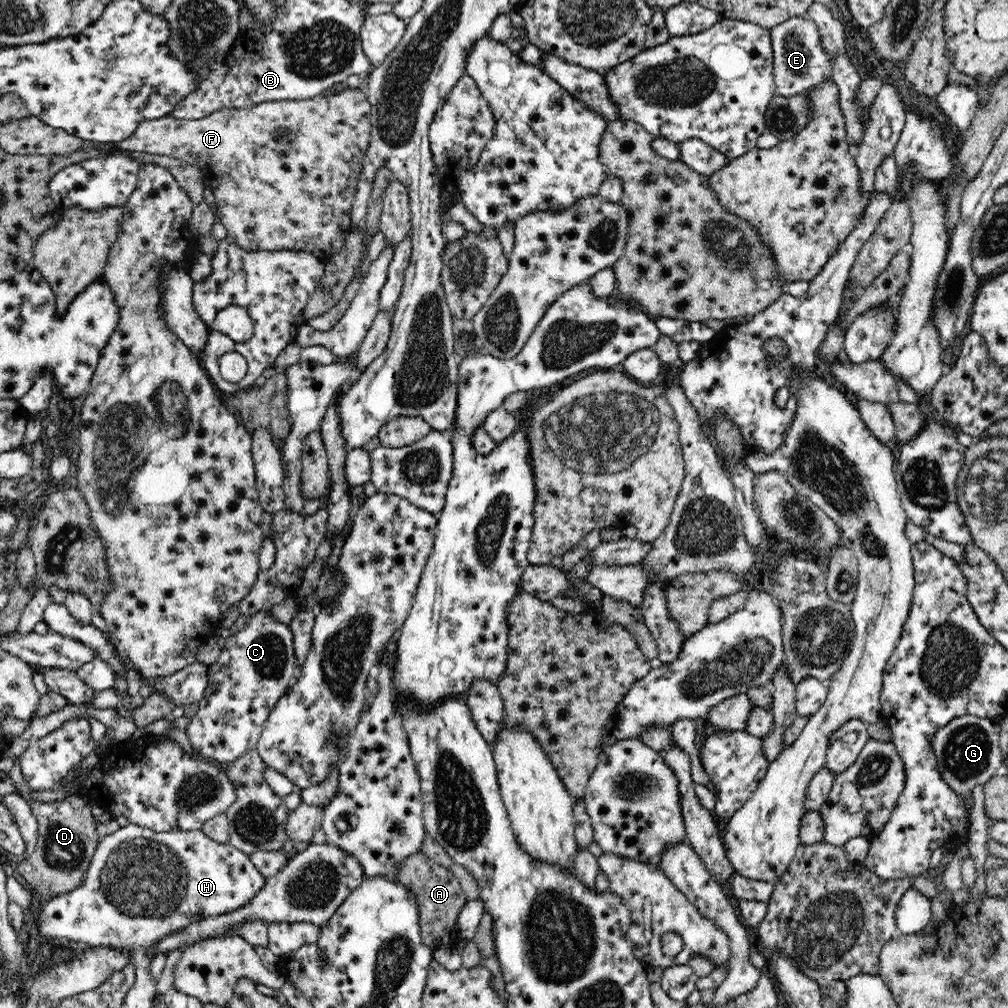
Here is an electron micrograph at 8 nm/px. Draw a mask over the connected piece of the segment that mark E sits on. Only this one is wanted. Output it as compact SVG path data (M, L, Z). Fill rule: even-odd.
M792 16L772 27L770 39L774 51L773 76L778 95L790 98L833 78L834 53L823 46L820 30L808 16Z

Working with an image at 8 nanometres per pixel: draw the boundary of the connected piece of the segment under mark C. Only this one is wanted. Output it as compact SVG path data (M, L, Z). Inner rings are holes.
M268 610L251 618L244 630L226 635L221 654L213 665L207 667L208 686L204 691L204 696L199 700L196 715L190 718L190 724L186 728L193 752L196 756L210 762L230 764L256 749L270 711L295 680L294 638L289 626L272 619L268 615Z

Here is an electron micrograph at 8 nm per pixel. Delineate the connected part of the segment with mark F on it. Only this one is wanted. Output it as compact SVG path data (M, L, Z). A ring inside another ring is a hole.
M347 88L331 97L319 97L304 100L284 100L263 102L243 109L222 109L214 111L200 120L176 120L171 115L147 120L136 128L136 133L125 142L115 144L120 150L148 153L152 155L168 155L195 166L202 172L205 186L209 188L215 200L214 211L218 220L227 232L236 239L236 243L250 250L299 250L316 255L320 262L330 262L344 248L344 242L352 230L353 200L357 190L360 170L364 164L364 156L372 143L372 103L363 88Z

